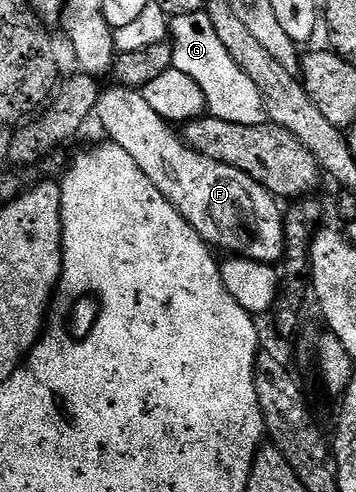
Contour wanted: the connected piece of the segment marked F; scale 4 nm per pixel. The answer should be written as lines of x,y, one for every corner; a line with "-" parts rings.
112,86
112,89
105,91
103,95
100,97
100,103
97,104
96,110
95,110
95,115
97,117
100,116
100,124
102,127
104,127
104,132
106,135
109,136
111,143
115,145
117,148
121,148
122,150
126,150
126,154
130,158
134,158
134,162
138,162
138,170
142,170
142,174
146,174
146,178
150,178
150,182
154,182
154,186
158,186
158,190
162,193
162,195
165,196
166,199
172,203
174,206
174,210
178,210
178,214
182,214
182,218
186,218
186,222
190,222
190,226
192,227
193,230
198,233
203,240
205,240
206,243
208,243
209,246
211,246
213,249
219,250
221,248
222,251
228,252
224,254
231,254
233,257
236,258
243,258
245,260
257,260
259,264
271,264
273,266
279,265
281,261
285,259
285,240
284,240
284,217
285,213
282,211
282,208
279,208
278,205
278,200
277,197
273,196
271,192
266,191
262,185
260,185
258,182
254,182
254,178
250,178
250,174
242,174
242,170
234,170
234,166
226,166
222,162
214,162
214,158
206,158
202,154
198,154
193,148
190,147
189,144
184,143
183,139
177,134
177,131
169,124
169,121
163,120
161,116
158,114
154,114
154,109
150,106
150,102
146,102
146,98
139,92
130,88
122,88
119,86

